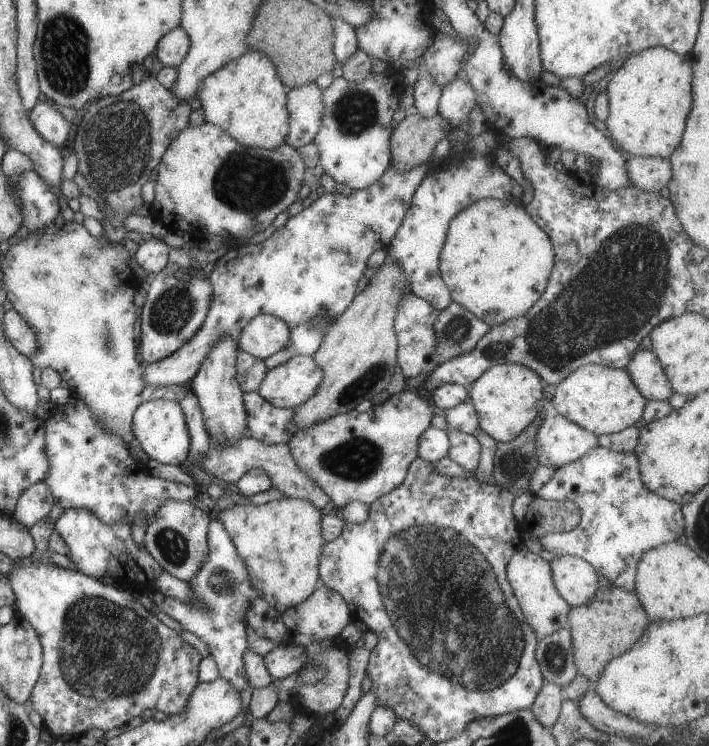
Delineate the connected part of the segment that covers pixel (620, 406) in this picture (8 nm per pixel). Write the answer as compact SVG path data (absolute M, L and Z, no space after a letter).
M586 364L571 372L556 387L551 411L575 422L597 437L634 426L643 416L647 399L640 394L627 370Z

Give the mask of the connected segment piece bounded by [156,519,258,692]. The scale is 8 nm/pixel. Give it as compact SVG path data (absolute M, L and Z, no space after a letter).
M218 519L211 520L207 539L210 554L202 564L202 568L198 570L198 574L187 580L192 600L186 602L166 597L164 602L156 605L156 608L166 616L170 616L172 620L177 620L182 626L182 631L193 632L206 642L210 654L216 660L220 677L226 678L234 688L238 689L238 692L242 692L251 685L244 662L244 655L249 645L246 639L248 624L245 612L250 602L258 597L258 592L249 581L244 560L238 556L232 538Z

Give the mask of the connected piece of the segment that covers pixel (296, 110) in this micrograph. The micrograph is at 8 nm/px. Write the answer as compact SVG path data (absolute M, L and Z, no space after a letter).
M316 83L287 91L288 132L285 142L299 149L312 142L322 124L322 92Z

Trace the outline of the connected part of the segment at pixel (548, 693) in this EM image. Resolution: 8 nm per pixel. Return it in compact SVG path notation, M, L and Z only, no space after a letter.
M545 682L530 709L542 726L552 728L560 716L563 699L562 687Z

